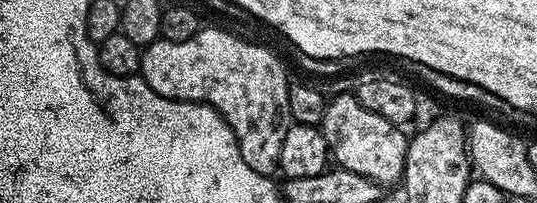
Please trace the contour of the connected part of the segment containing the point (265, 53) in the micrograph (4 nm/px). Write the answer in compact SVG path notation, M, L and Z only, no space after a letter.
M202 27L198 33L184 42L168 42L163 39L152 42L142 49L142 80L156 91L159 98L167 101L201 101L211 105L232 127L238 140L240 155L252 171L270 177L279 172L280 147L284 147L284 135L291 127L288 111L288 91L291 78L286 78L282 61L270 49L262 45L249 45L242 37L229 33L226 29L207 29Z

